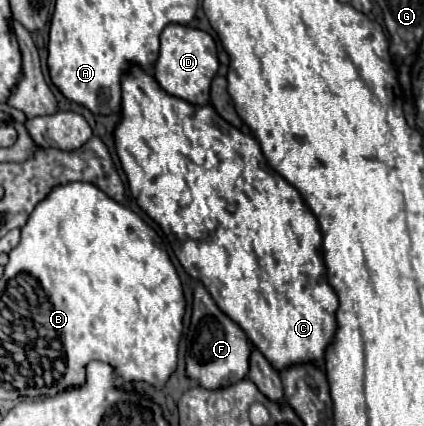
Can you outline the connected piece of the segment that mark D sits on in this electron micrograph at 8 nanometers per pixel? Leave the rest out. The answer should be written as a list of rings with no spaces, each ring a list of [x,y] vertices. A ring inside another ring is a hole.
[[[168,25],[160,35],[160,55],[154,65],[154,79],[172,97],[180,97],[192,105],[210,103],[210,83],[218,71],[218,57],[214,39],[192,27]]]

